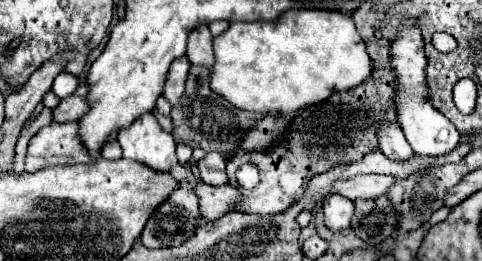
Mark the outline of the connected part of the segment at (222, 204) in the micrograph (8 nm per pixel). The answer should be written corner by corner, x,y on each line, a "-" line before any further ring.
191,165
191,170
194,172
194,176
198,178
198,186
194,188
194,192
198,194
200,198
200,212
202,212
202,218
206,220
216,220
228,212
234,210
234,204
240,204
242,196
240,196
240,188
232,186
230,182
222,184
222,186
208,186
200,180
198,172
196,171
196,165

